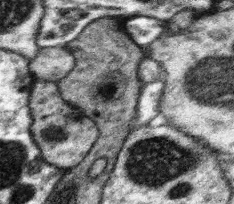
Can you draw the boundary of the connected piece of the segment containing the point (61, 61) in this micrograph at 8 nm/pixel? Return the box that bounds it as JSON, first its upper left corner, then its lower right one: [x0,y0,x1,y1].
[30,48,75,83]

